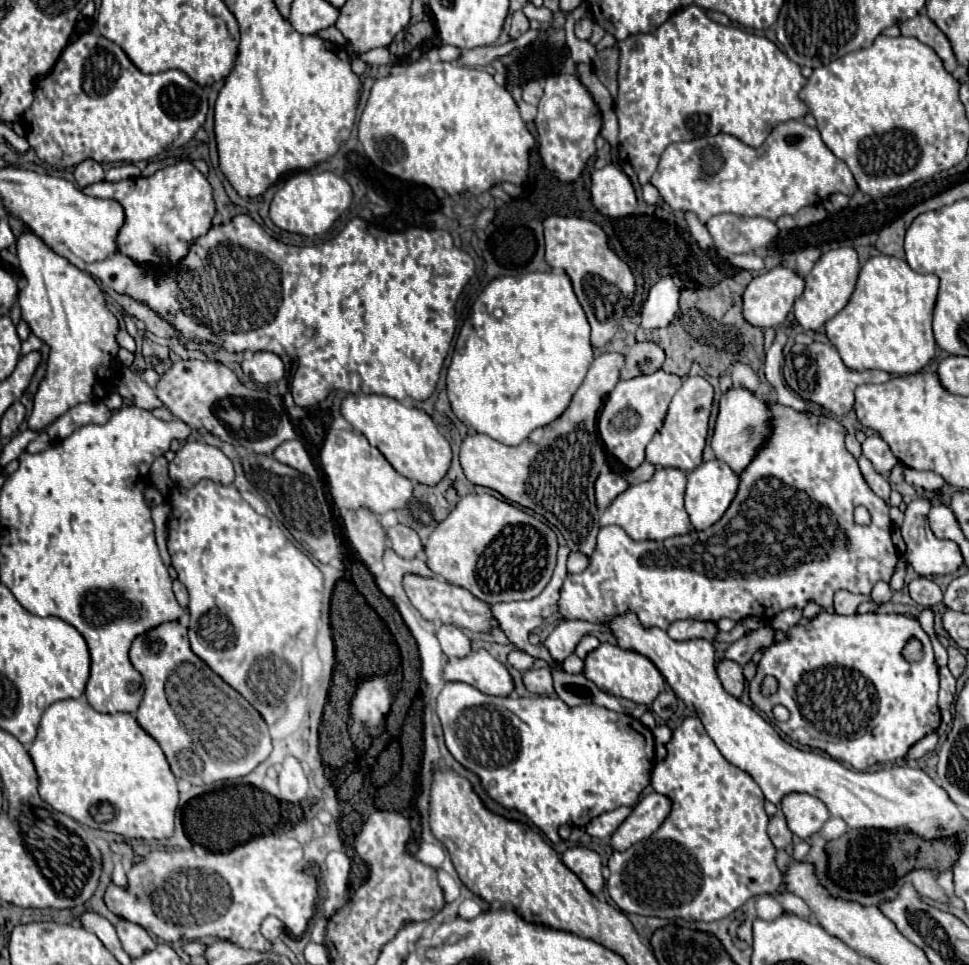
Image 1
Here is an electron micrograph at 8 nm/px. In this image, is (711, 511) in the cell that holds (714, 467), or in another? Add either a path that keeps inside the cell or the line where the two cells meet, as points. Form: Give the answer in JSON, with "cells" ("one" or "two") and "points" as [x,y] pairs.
{"cells":"one","points":[[707,510]]}

